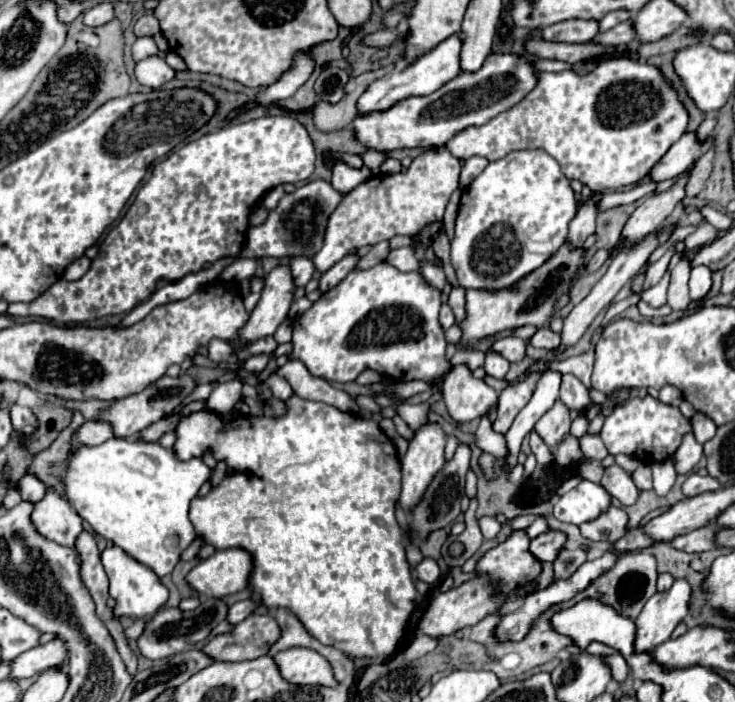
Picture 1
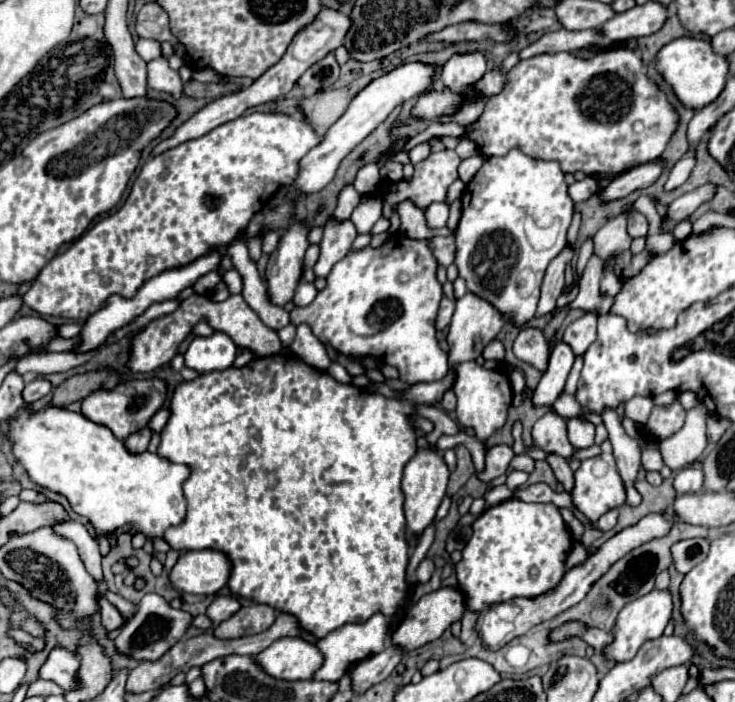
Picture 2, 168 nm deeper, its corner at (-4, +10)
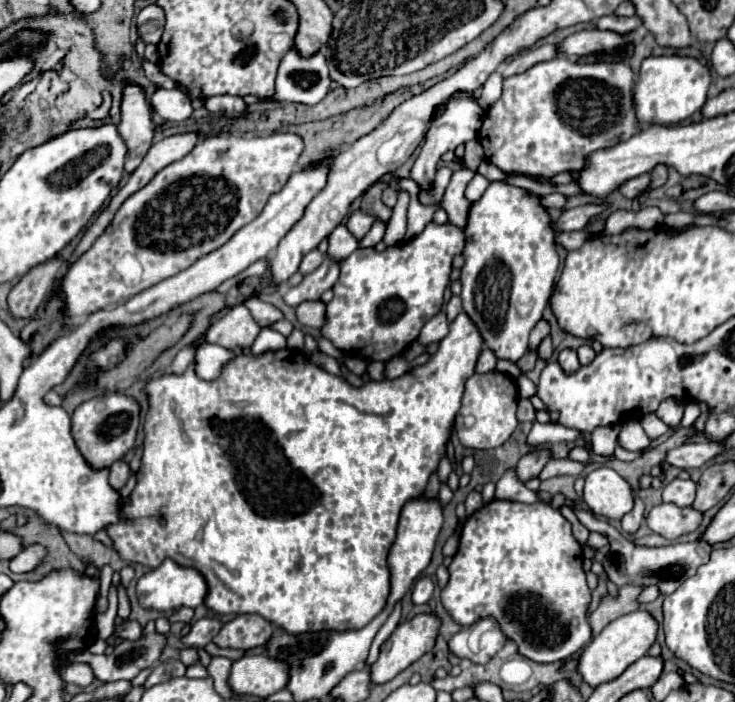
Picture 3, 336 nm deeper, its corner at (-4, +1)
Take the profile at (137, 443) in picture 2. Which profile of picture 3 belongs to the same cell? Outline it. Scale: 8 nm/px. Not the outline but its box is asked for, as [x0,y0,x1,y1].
[110,460,130,488]

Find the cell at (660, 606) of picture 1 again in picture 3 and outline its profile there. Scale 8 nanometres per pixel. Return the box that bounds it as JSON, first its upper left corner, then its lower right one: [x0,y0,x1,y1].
[578,610,658,686]

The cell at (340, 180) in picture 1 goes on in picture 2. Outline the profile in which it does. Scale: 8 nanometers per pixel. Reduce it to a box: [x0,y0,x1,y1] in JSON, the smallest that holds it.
[334,185,360,221]

